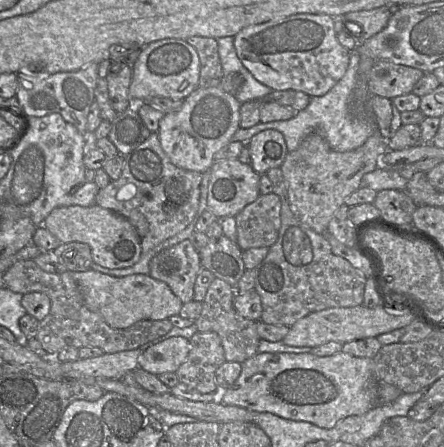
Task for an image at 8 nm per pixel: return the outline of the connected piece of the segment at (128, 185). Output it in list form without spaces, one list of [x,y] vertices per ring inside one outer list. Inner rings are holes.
[[[152,132],[137,148],[122,156],[121,176],[99,189],[95,204],[126,218],[140,238],[141,253],[146,254],[192,222],[199,209],[203,173],[174,165],[161,146],[158,132]]]

